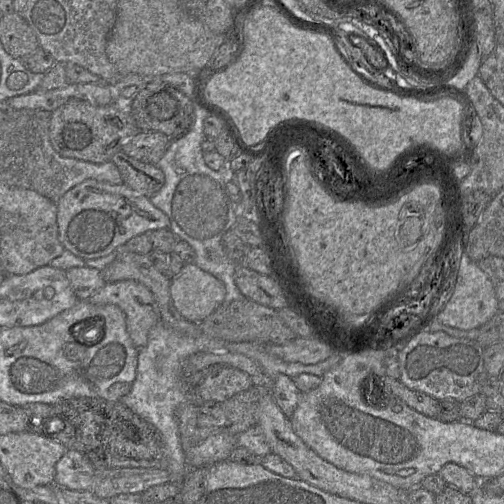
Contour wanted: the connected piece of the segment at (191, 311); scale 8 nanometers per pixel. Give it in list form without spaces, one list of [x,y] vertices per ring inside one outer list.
[[[190,263],[171,279],[170,295],[179,314],[199,324],[223,303],[226,289],[216,277]]]

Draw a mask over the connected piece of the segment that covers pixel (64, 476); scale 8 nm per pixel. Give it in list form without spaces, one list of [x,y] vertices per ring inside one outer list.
[[[68,449],[57,462],[54,470],[54,484],[70,490],[89,490],[96,468],[91,461],[76,449]]]

